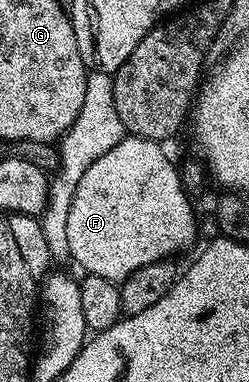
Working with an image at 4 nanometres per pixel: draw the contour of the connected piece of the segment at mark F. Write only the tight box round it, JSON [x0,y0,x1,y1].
[66,135,196,282]

